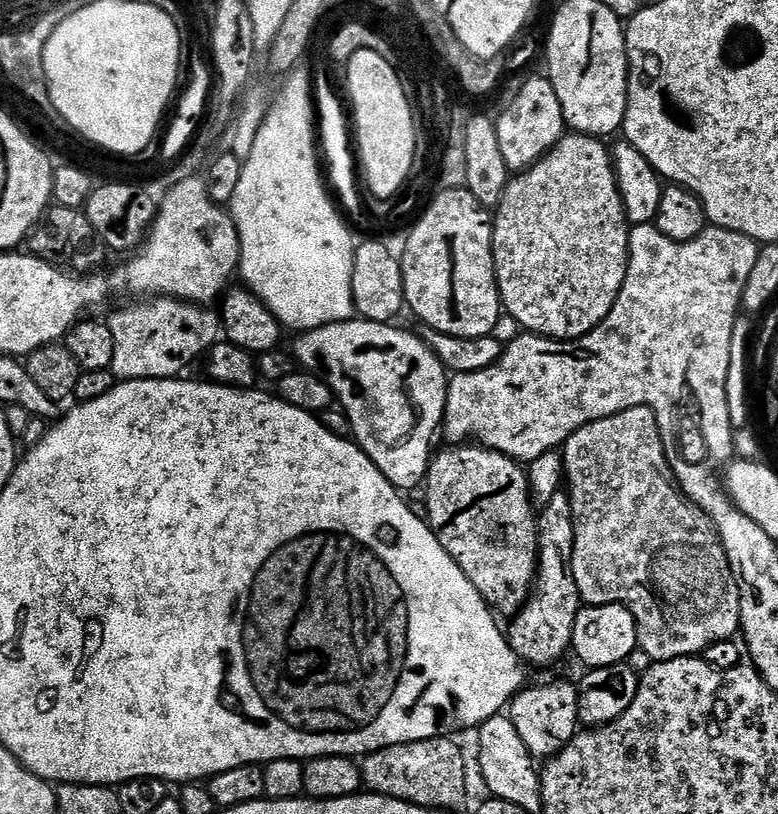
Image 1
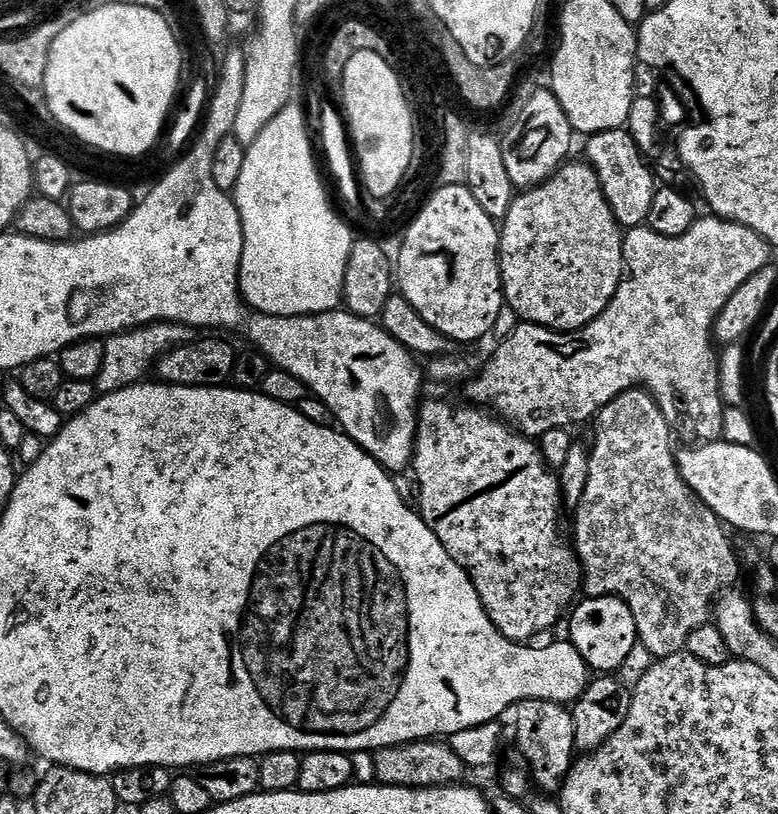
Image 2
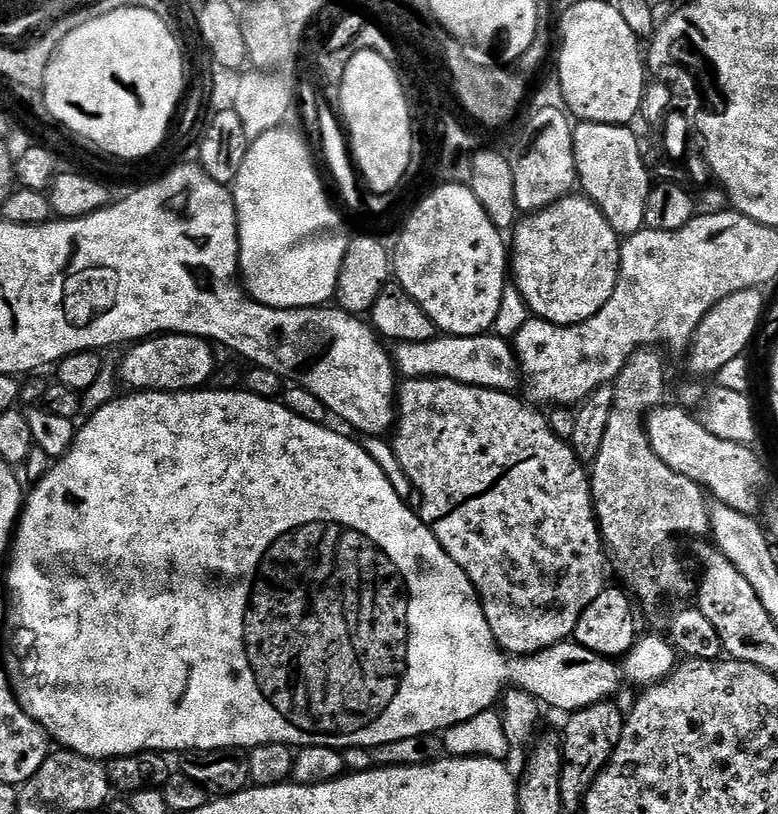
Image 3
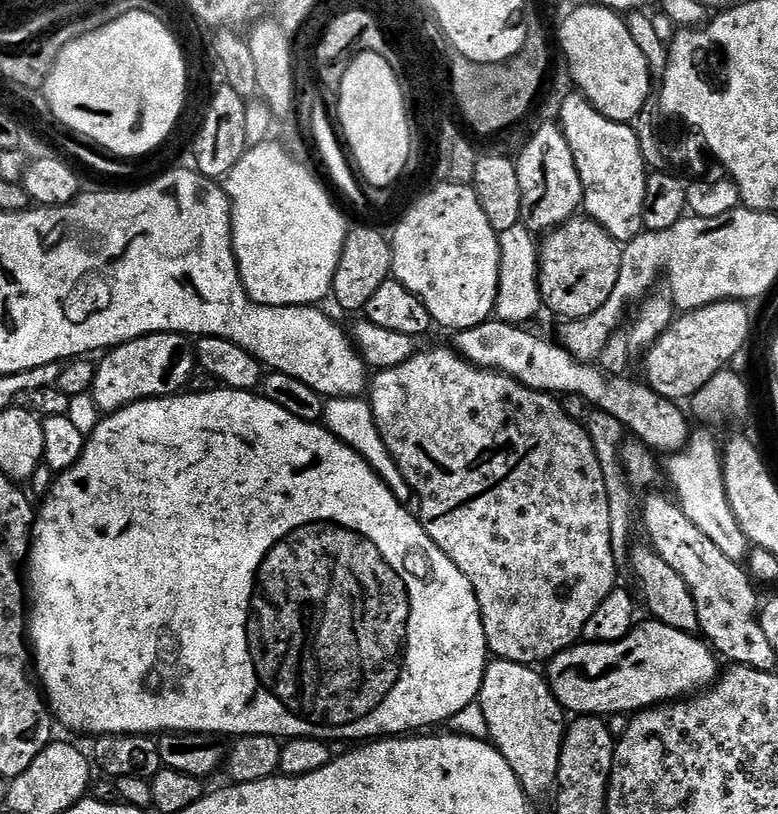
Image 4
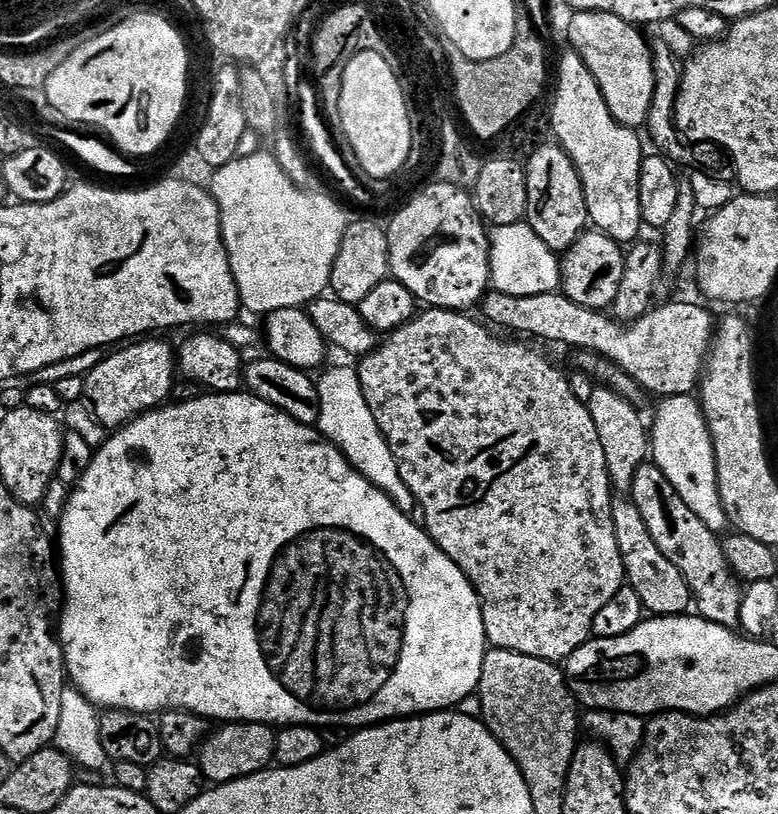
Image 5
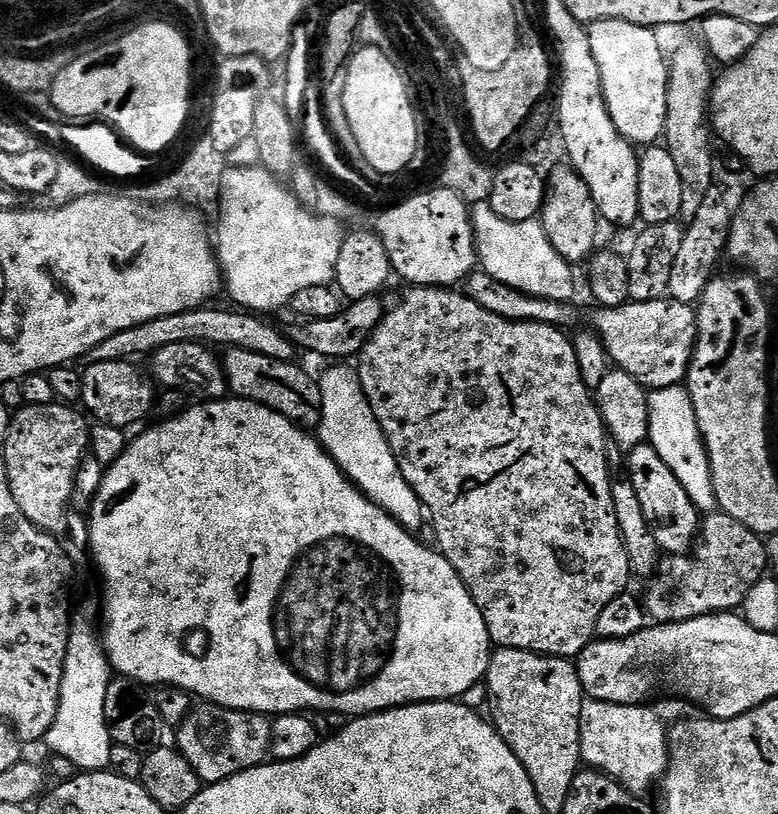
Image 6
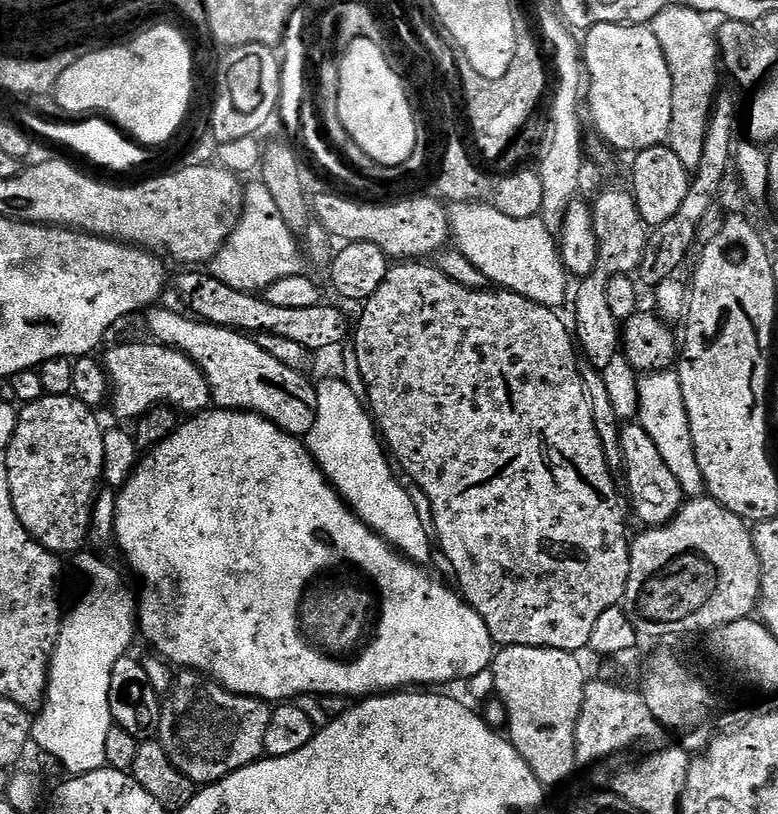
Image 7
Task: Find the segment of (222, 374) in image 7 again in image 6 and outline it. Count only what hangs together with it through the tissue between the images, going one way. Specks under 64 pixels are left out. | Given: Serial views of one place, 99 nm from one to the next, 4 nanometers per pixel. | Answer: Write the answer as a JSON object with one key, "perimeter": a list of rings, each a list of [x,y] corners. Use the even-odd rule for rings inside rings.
{"perimeter":[[[229,348],[223,353],[222,363],[229,389],[239,399],[253,400],[271,412],[282,414],[290,422],[305,430],[319,429],[322,418],[322,390],[317,380],[308,378],[299,363],[266,358],[266,354],[250,354],[250,350]]]}

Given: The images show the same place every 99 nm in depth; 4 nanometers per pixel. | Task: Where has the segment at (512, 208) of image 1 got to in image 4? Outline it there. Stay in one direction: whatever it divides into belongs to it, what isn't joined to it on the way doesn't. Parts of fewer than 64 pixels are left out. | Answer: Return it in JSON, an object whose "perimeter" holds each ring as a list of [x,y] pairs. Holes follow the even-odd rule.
{"perimeter":[[[577,214],[543,237],[540,249],[540,298],[545,309],[565,321],[585,320],[614,294],[622,246],[598,222]]]}

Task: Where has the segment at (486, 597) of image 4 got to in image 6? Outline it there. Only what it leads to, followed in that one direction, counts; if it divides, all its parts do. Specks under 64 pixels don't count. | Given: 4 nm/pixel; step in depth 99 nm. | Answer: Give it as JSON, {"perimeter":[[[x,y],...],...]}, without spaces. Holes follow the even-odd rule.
{"perimeter":[[[415,286],[407,289],[408,293],[397,302],[396,305],[389,307],[384,313],[382,322],[374,330],[374,334],[364,344],[364,349],[358,357],[358,371],[360,374],[360,385],[370,402],[370,410],[374,410],[374,418],[378,418],[378,426],[382,426],[382,434],[386,434],[386,442],[398,462],[398,470],[402,470],[402,478],[418,494],[421,504],[424,505],[427,515],[430,517],[430,528],[436,531],[435,547],[454,566],[456,573],[462,578],[470,598],[482,610],[482,618],[486,622],[489,641],[493,645],[502,648],[517,648],[527,652],[539,652],[542,656],[563,656],[565,658],[579,657],[580,653],[593,643],[598,626],[598,614],[614,602],[614,598],[625,595],[628,580],[633,579],[632,567],[628,561],[628,551],[624,545],[624,535],[619,529],[618,517],[614,510],[614,500],[611,497],[611,478],[607,474],[606,460],[606,431],[603,418],[597,408],[593,393],[582,382],[582,374],[578,374],[578,358],[574,358],[574,346],[572,345],[569,333],[561,330],[553,324],[538,324],[536,322],[514,322],[506,318],[498,318],[498,314],[490,314],[490,310],[482,310],[478,302],[474,302],[463,291],[450,288],[417,288]]]}

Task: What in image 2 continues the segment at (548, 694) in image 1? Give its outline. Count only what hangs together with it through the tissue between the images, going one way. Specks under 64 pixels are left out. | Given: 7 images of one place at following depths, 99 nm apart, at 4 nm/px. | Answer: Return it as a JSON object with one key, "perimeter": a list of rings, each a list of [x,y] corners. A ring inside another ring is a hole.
{"perimeter":[[[523,700],[512,705],[511,716],[516,748],[520,751],[521,758],[528,763],[526,772],[531,783],[536,788],[540,787],[541,793],[559,793],[578,752],[574,742],[574,718],[571,711],[565,705],[549,700]]]}

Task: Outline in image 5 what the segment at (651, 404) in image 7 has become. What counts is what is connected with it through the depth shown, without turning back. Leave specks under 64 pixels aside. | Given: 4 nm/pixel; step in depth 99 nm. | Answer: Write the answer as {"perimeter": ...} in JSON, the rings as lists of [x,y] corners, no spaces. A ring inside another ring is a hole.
{"perimeter":[[[695,395],[666,396],[659,401],[656,417],[650,420],[650,460],[659,466],[670,486],[678,490],[678,498],[706,522],[710,531],[724,534],[729,531],[730,521],[722,506],[720,487],[716,477],[716,451],[712,435],[704,417],[704,410]]]}

